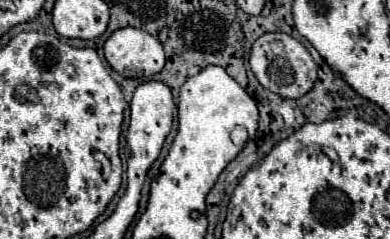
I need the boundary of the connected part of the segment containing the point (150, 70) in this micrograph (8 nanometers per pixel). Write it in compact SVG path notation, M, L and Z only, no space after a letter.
M137 27L113 31L103 49L111 69L123 77L151 77L165 65L161 43Z

